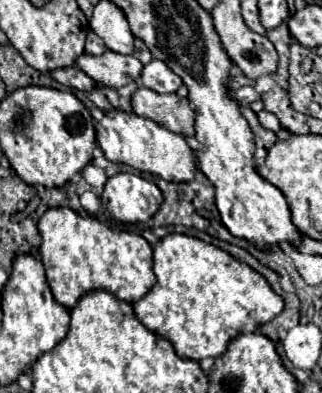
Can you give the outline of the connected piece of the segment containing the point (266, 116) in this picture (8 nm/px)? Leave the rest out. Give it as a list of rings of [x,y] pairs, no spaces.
[[[260,111],[258,119],[260,119],[260,125],[266,127],[266,129],[270,129],[270,131],[278,131],[280,129],[280,123],[278,123],[276,115],[270,113],[270,111]]]

